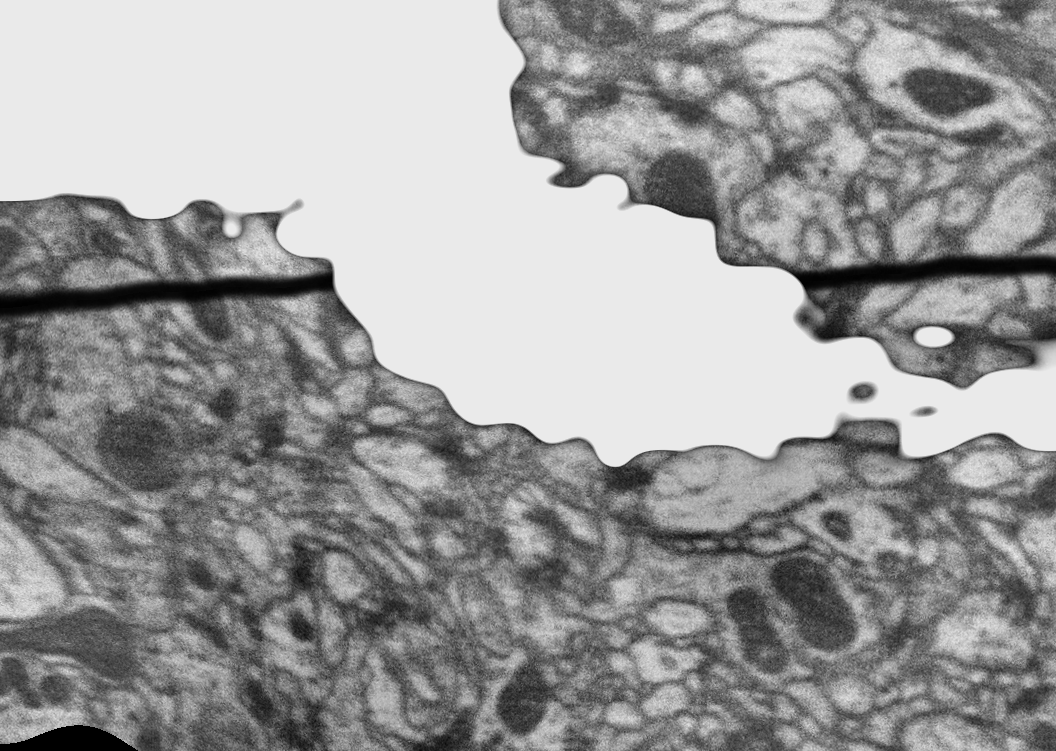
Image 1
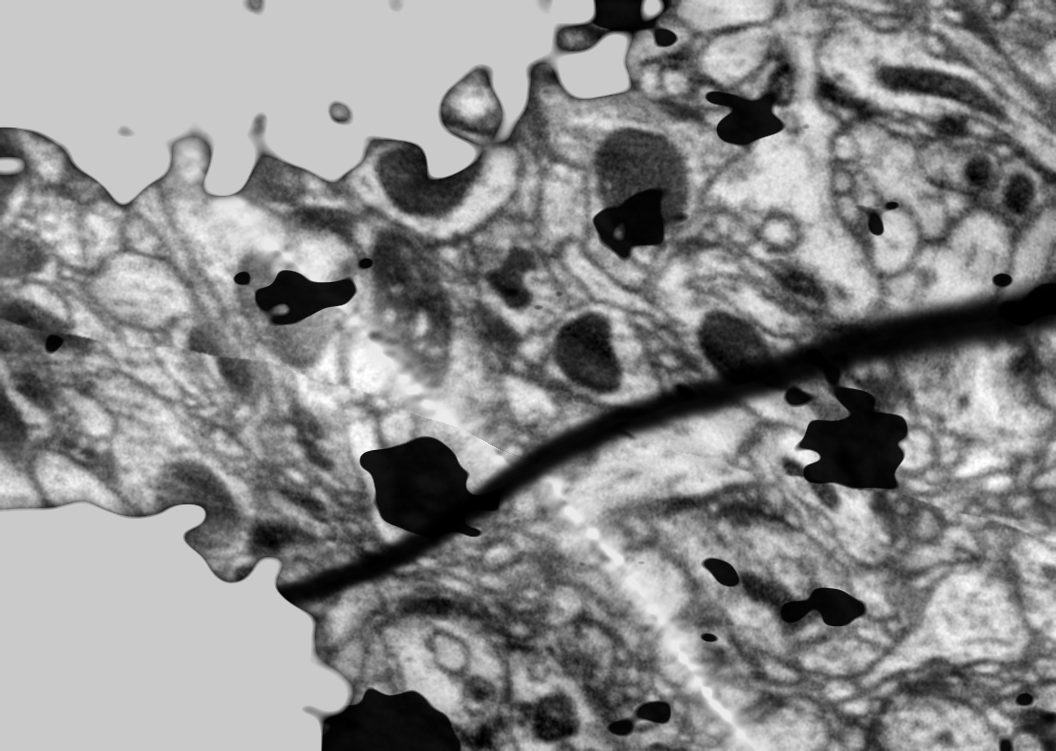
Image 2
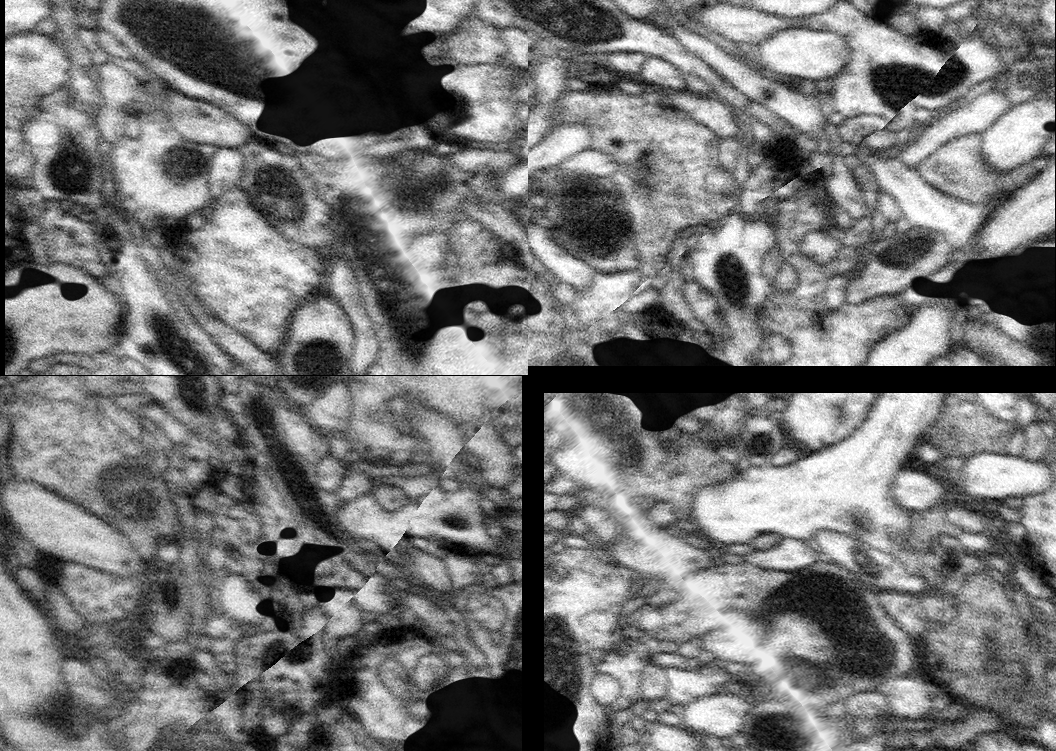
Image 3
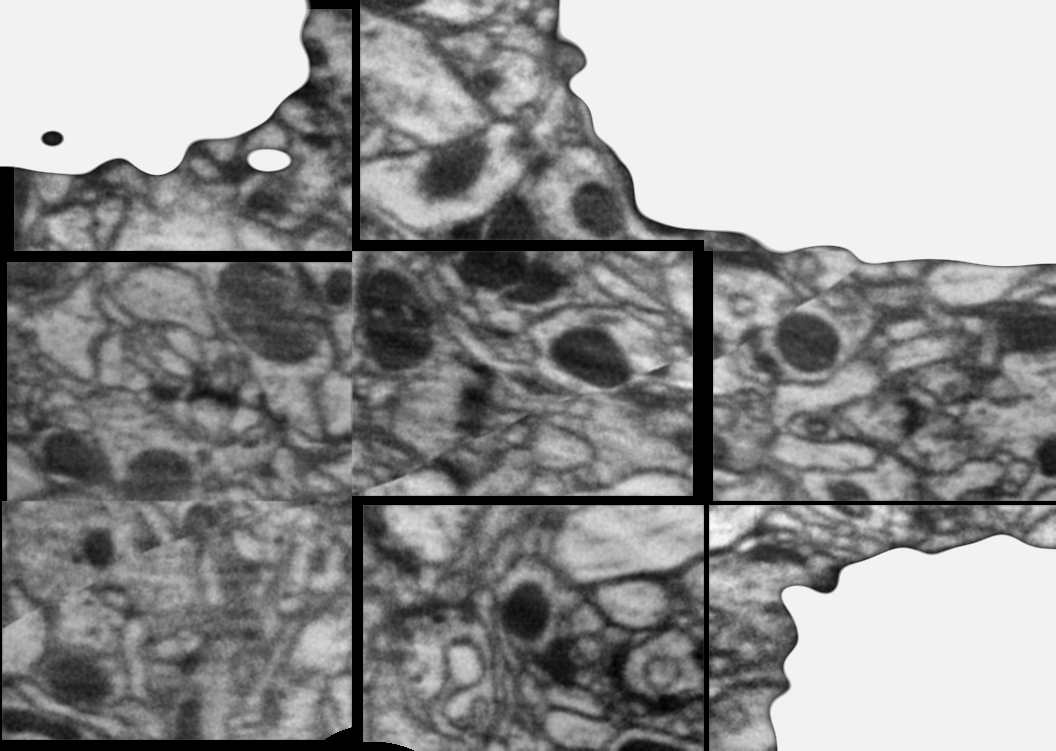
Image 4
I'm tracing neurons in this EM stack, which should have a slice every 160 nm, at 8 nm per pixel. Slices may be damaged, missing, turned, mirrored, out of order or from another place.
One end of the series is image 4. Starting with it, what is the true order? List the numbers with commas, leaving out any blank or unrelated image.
4, 2, 1, 3

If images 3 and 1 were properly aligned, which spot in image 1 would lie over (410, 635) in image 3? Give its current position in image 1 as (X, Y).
(404, 620)

